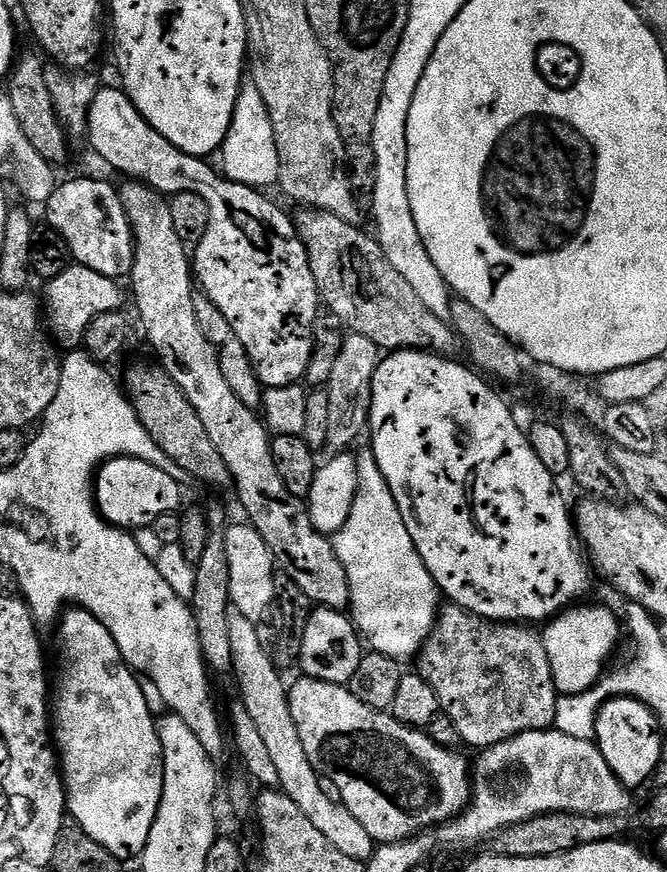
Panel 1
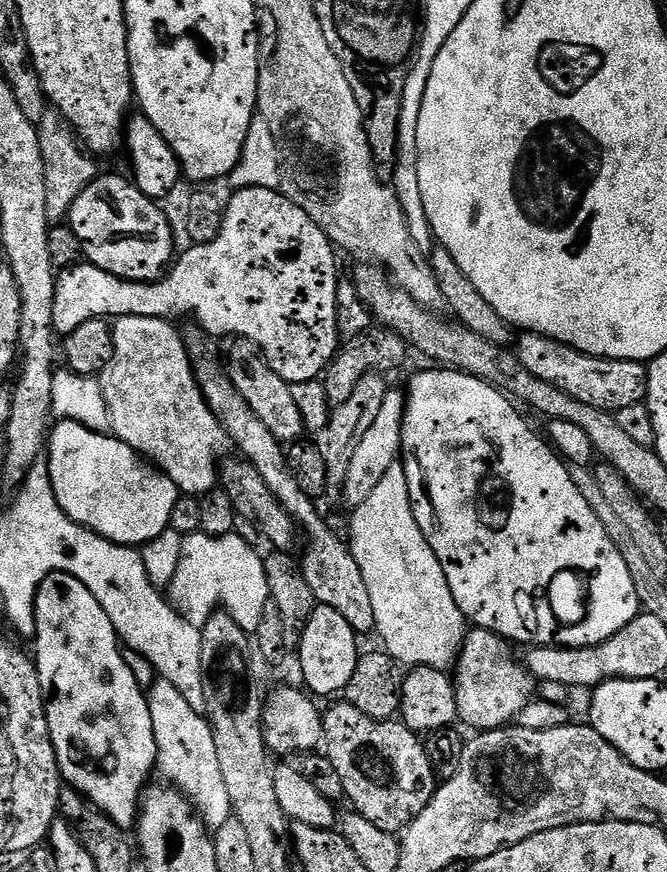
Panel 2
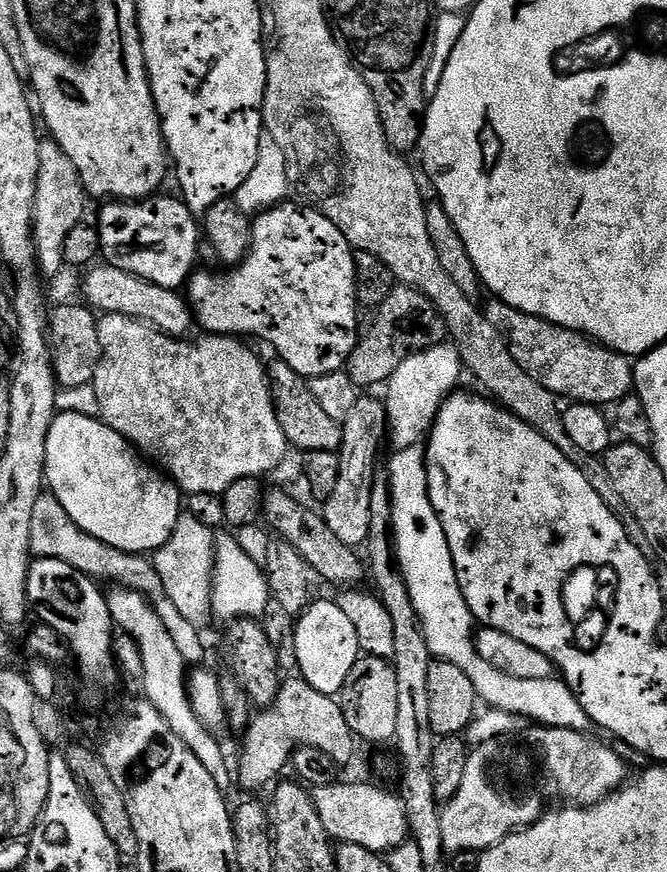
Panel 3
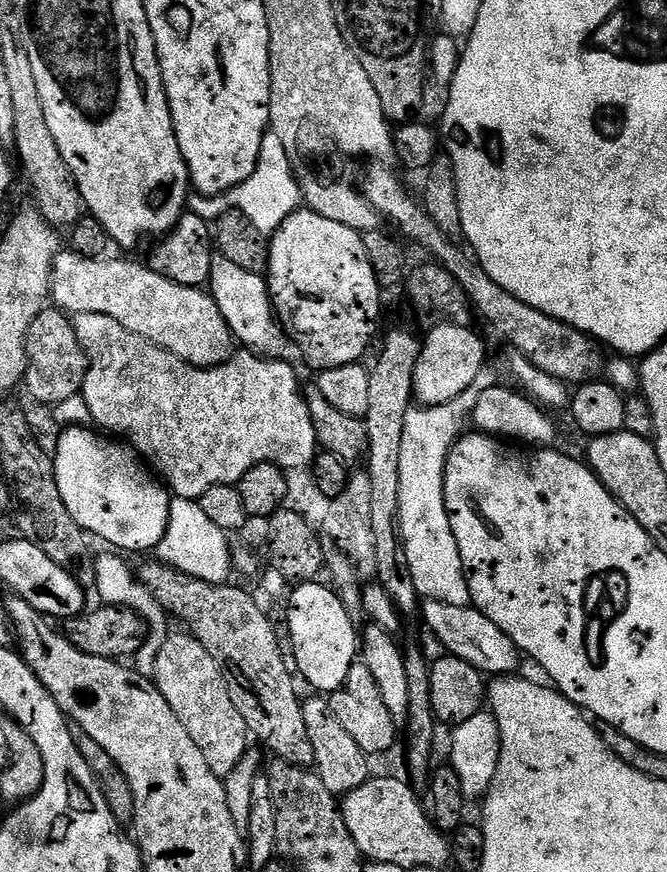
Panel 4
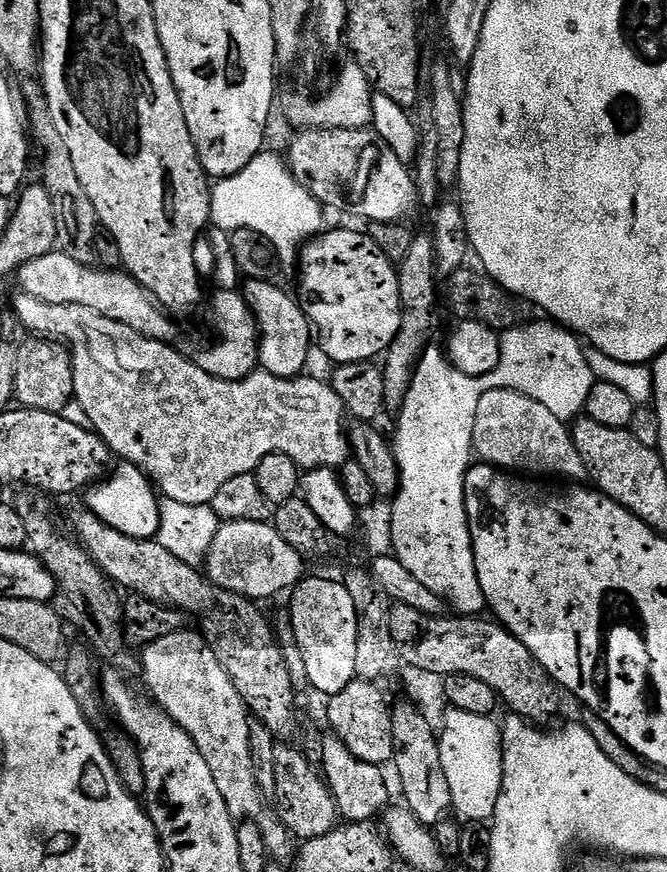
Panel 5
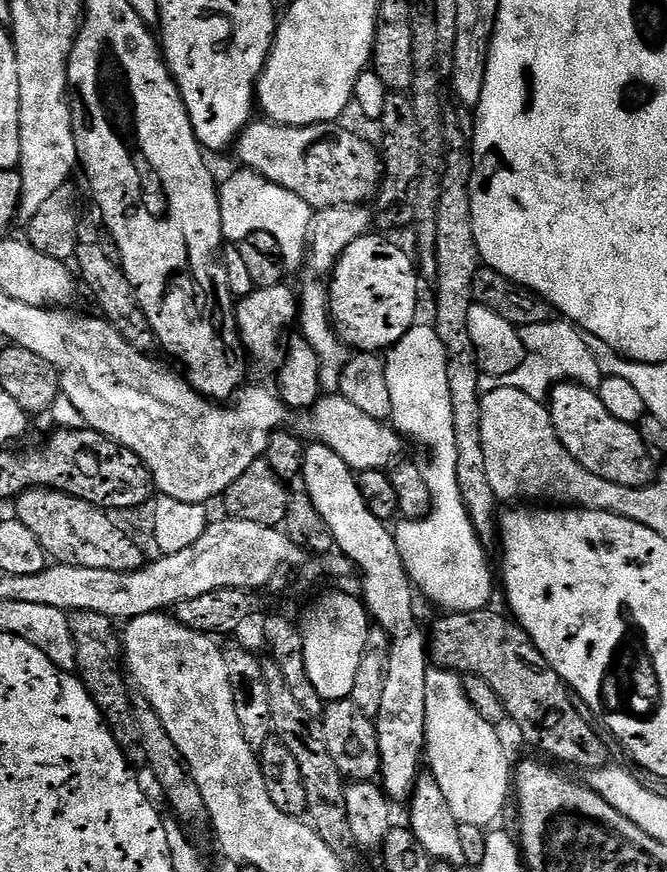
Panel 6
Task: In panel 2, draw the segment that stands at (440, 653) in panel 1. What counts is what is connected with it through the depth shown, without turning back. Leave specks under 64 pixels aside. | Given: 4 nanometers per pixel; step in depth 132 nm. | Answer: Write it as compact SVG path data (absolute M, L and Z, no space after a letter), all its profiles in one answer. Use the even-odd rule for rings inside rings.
M473 627L465 635L460 655L454 665L454 691L459 723L469 724L480 732L511 725L538 692L536 677L512 653L513 645L497 632Z

